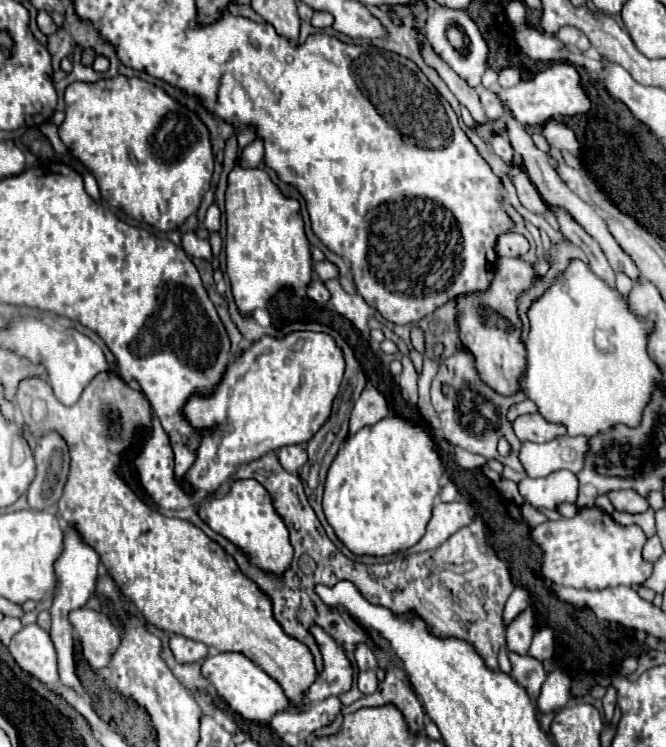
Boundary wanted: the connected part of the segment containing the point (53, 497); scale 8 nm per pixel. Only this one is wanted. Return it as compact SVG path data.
M49 432L37 440L35 446L37 474L29 486L27 498L33 510L53 508L67 482L69 474L69 448L57 432Z

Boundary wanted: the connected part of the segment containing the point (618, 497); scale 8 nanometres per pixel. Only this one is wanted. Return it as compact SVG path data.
M613 490L607 494L609 500L613 502L615 510L619 512L627 512L627 514L641 514L649 508L647 500L643 496L639 496L633 490Z

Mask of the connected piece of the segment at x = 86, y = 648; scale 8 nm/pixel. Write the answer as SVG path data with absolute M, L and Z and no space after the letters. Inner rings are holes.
M79 608L69 614L69 622L81 642L83 656L93 670L103 670L109 664L109 658L117 644L121 642L121 634L115 624L103 614L89 608Z

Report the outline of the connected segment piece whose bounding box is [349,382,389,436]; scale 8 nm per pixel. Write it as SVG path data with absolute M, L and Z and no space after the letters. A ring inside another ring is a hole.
M367 382L365 390L361 392L359 400L355 402L353 410L351 410L351 420L349 420L349 436L353 436L357 430L361 430L363 426L371 426L377 424L379 420L383 420L389 414L387 408L387 400L383 398L383 394Z

